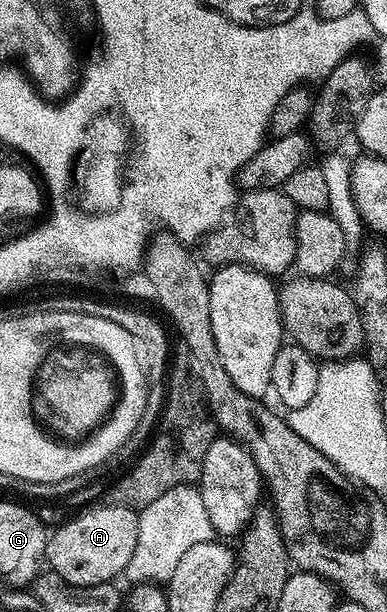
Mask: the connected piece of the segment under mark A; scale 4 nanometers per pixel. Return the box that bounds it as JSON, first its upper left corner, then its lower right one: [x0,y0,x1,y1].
[45,506,139,586]

